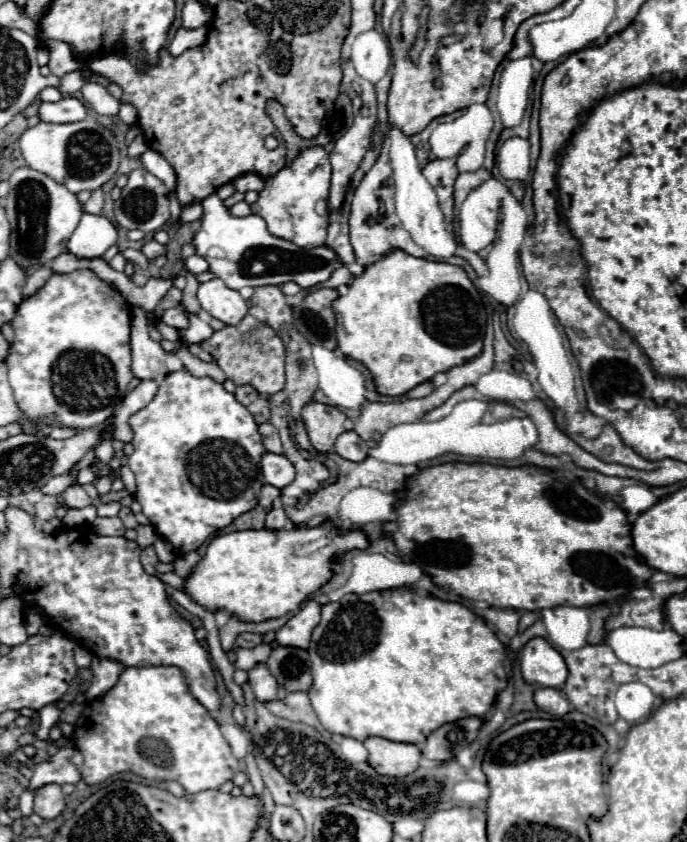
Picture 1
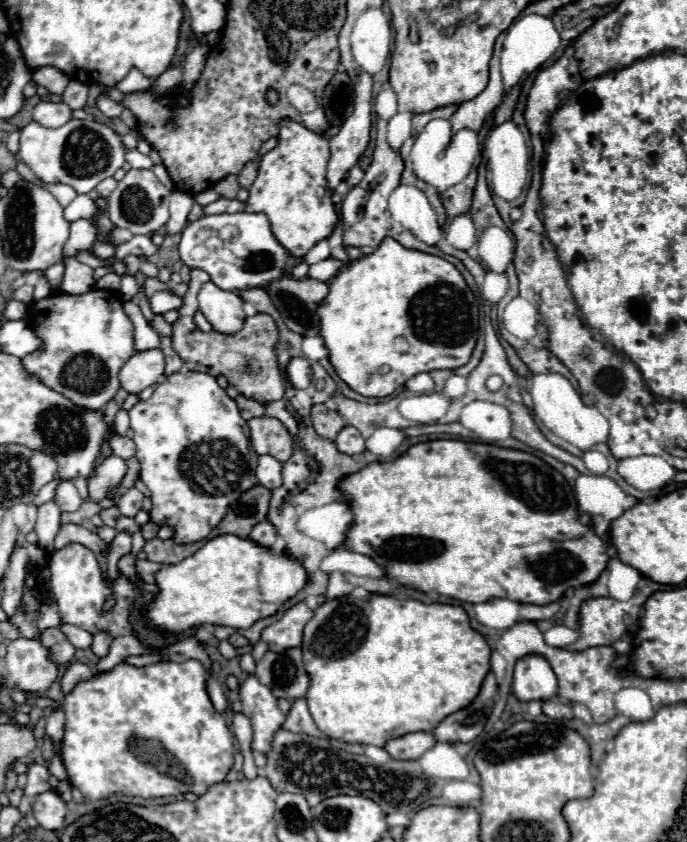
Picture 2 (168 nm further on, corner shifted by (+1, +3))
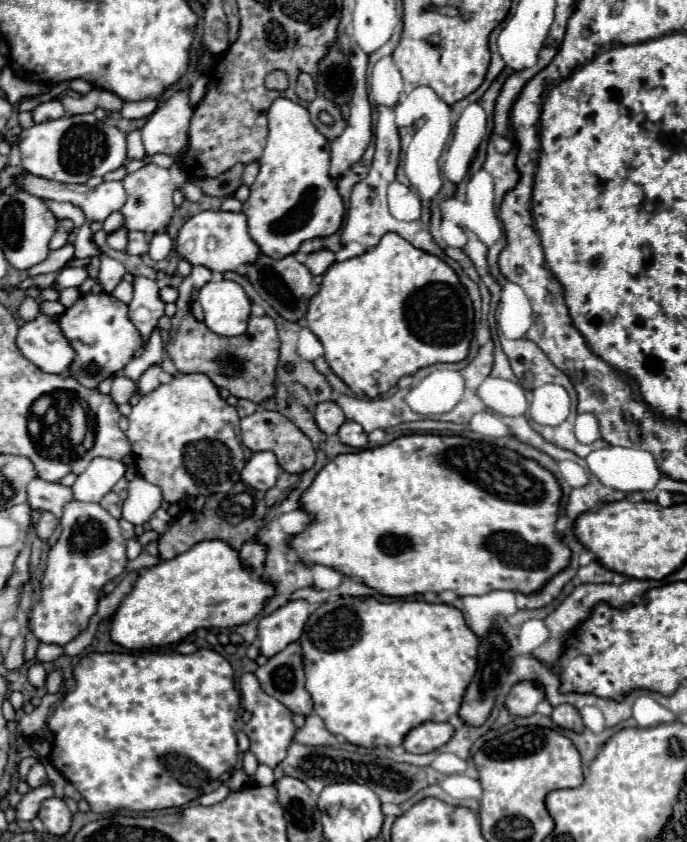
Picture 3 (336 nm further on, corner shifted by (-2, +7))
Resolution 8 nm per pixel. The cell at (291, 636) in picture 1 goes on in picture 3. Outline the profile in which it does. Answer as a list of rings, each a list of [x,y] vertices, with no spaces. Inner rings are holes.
[[[289,601],[287,605],[279,607],[271,615],[265,615],[259,621],[259,649],[261,649],[261,655],[265,655],[269,659],[275,653],[283,651],[289,643],[299,641],[307,617],[309,617],[309,603],[307,601]]]

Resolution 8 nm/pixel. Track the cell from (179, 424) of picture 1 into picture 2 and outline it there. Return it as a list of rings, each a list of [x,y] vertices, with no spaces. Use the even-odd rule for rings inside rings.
[[[176,371],[168,375],[162,383],[154,385],[154,393],[146,401],[138,401],[130,411],[130,427],[134,429],[136,459],[140,463],[140,479],[150,491],[152,509],[150,521],[160,527],[172,527],[172,541],[178,545],[202,541],[210,531],[224,519],[230,505],[234,505],[240,495],[256,485],[254,461],[256,453],[250,445],[250,429],[246,419],[242,419],[240,409],[234,399],[228,397],[210,373],[198,371]]]

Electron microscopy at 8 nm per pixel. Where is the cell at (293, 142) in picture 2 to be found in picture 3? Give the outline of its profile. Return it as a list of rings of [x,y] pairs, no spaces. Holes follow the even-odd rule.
[[[275,99],[267,119],[267,145],[243,213],[259,249],[269,257],[283,259],[307,239],[333,235],[341,227],[345,207],[329,177],[329,141],[313,127],[309,111],[291,99]]]

